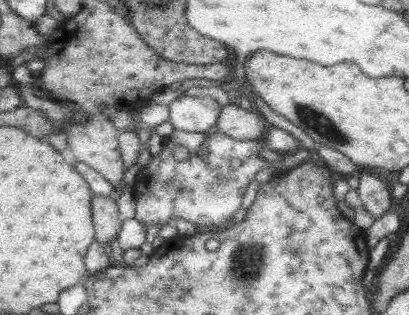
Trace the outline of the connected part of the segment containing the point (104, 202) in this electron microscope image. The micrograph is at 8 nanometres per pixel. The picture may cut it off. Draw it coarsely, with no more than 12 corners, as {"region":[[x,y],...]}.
{"region":[[95,196],[96,239],[110,245],[121,229],[115,198]]}

